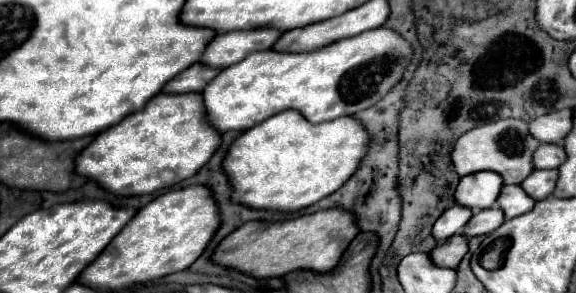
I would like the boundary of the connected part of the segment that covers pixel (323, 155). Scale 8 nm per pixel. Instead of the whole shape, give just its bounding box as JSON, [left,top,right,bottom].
[225,110,371,212]

